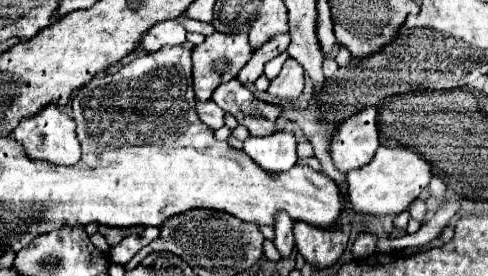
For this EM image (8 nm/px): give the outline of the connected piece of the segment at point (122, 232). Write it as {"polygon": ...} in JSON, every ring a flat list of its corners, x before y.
{"polygon":[[100,226,100,234,106,238,106,242,110,244,110,246,116,246,124,236,128,236,128,234,140,234,144,228,106,228,106,226]]}

